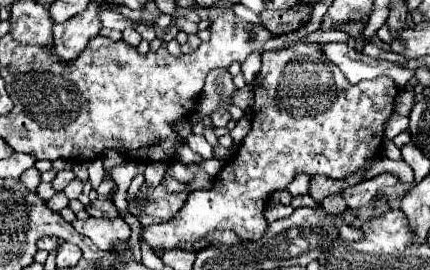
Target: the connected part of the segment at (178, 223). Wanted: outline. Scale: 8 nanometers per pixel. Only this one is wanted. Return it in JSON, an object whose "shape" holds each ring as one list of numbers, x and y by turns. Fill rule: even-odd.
{"shape":[[296,43,288,49,266,51,262,55,262,69,254,81,252,129,240,143,234,159,218,173,212,189,188,193,176,217,166,223,146,227,144,241,150,247,162,247,162,251,166,251,176,249,180,243,194,243,196,239,204,239,204,235,214,229,232,229,244,241,258,241,268,227,264,219,266,199,270,199,274,191,286,189,286,185,294,179,298,171,322,173,332,179,344,179,352,171,368,165,374,155,380,153,385,124,394,113,396,95,398,87,392,83,392,79,374,79,356,85,348,83,342,71,336,69,334,63,328,63,324,55,320,55,318,43]]}

